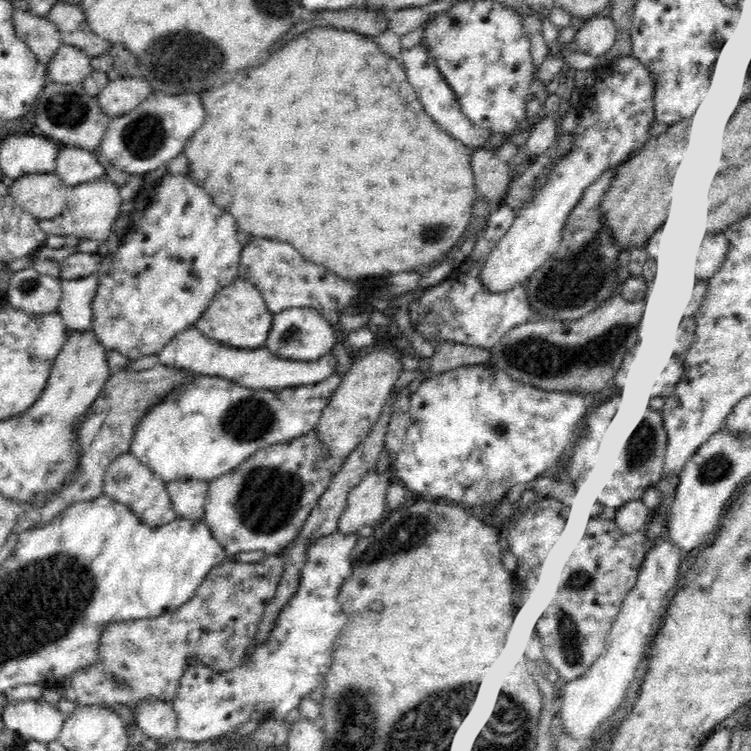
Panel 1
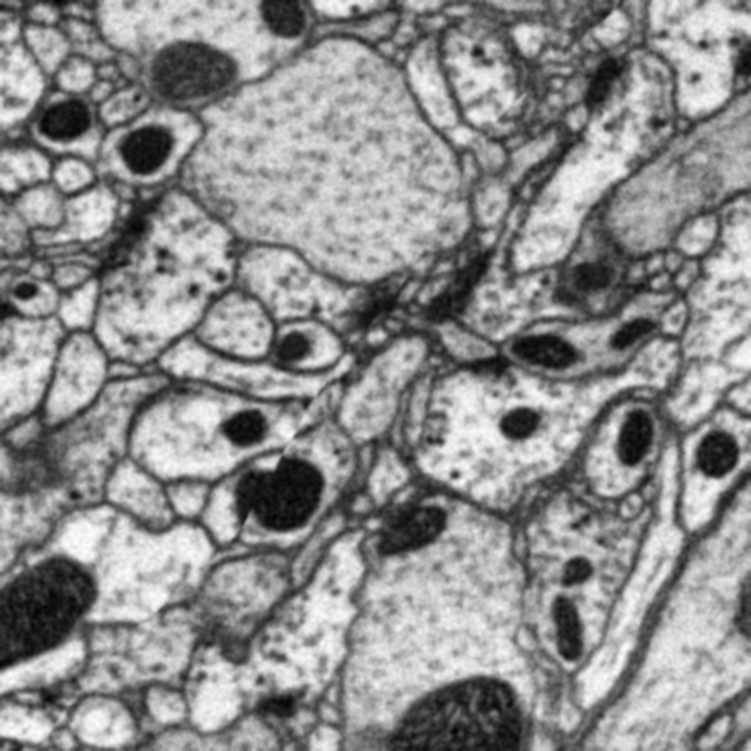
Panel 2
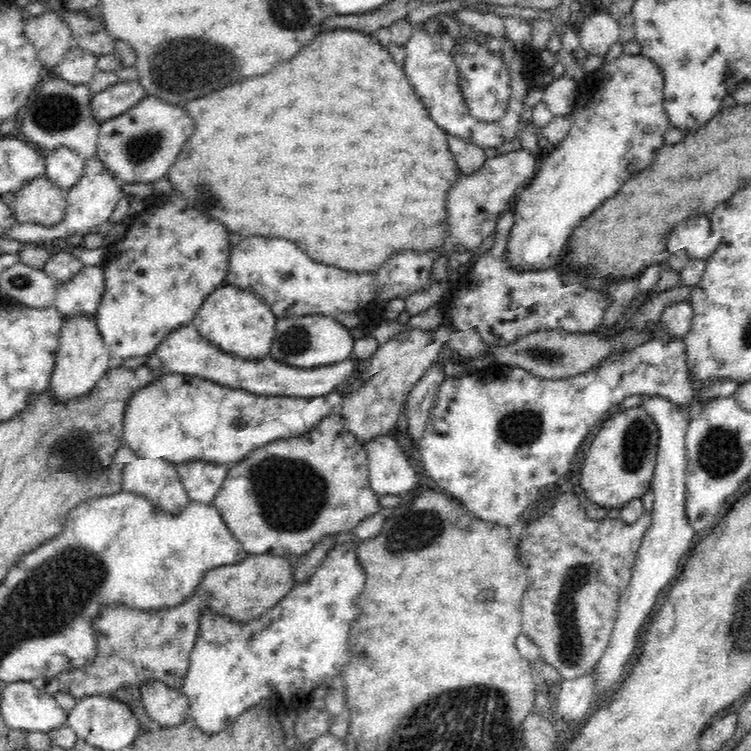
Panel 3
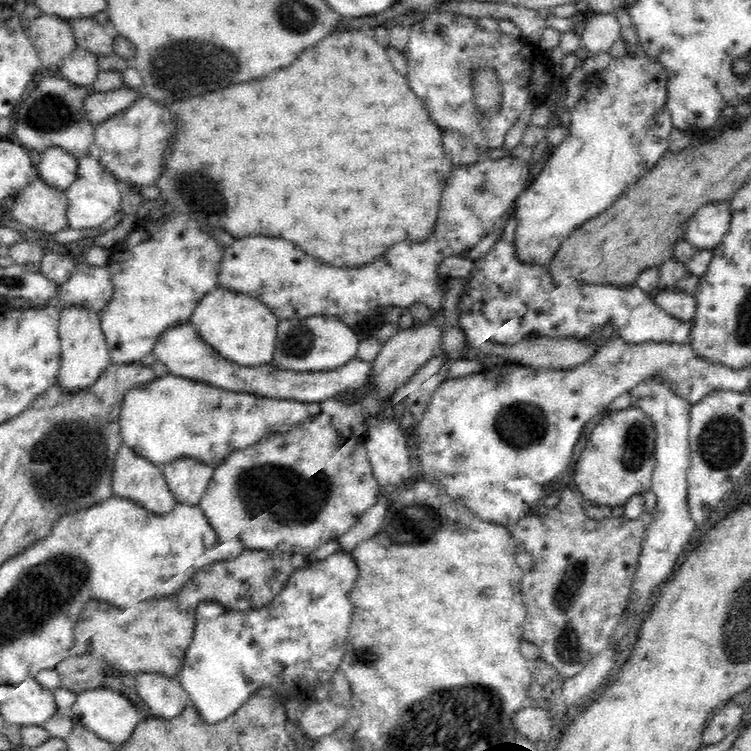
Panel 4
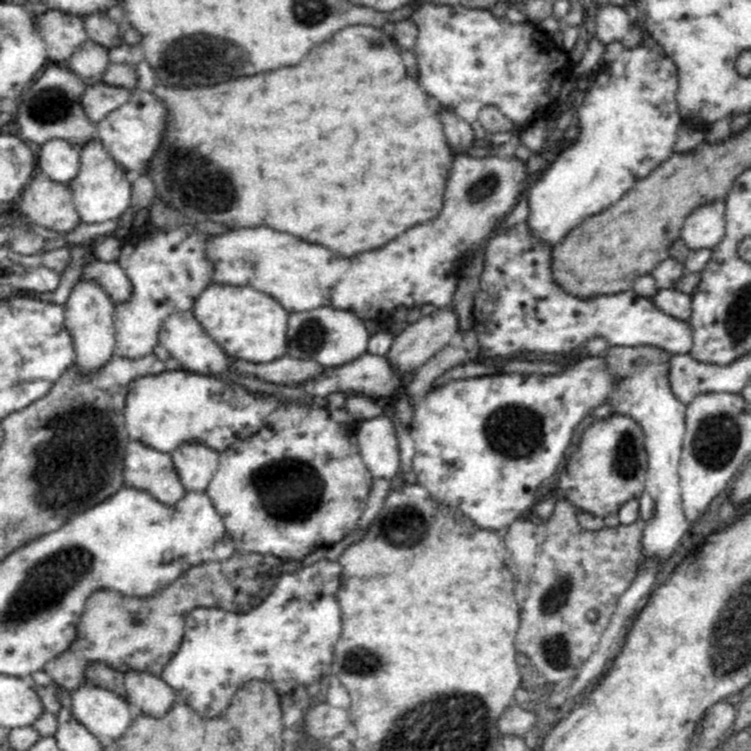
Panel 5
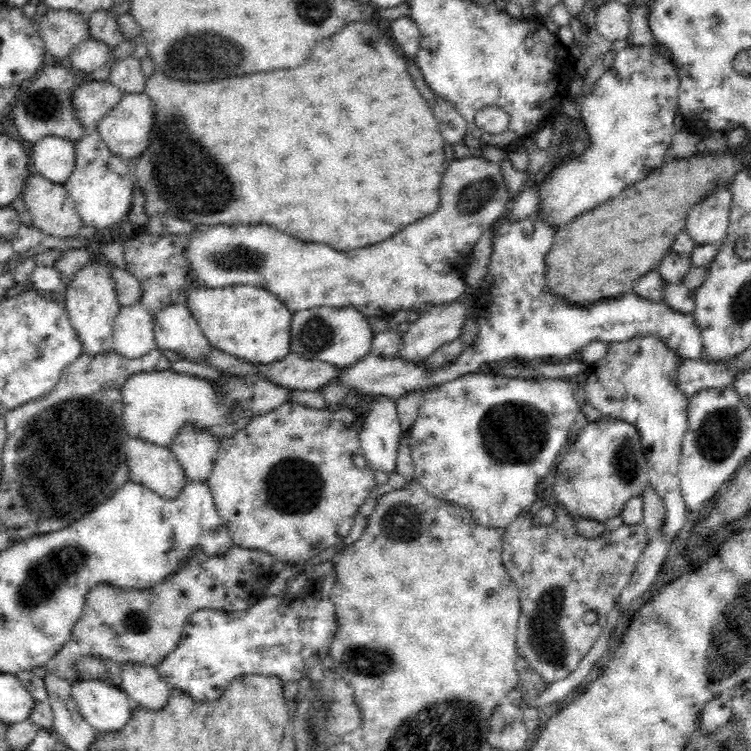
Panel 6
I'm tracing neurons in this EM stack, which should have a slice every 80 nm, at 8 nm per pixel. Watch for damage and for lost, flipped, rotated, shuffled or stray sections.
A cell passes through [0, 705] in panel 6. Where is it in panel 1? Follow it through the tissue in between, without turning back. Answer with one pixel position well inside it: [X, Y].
[36, 720]

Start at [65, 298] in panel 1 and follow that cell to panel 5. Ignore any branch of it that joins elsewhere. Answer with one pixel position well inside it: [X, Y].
[110, 276]

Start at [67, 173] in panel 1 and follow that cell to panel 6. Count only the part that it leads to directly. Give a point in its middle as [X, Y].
[55, 158]

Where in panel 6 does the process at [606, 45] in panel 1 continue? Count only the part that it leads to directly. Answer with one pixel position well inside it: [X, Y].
[612, 20]

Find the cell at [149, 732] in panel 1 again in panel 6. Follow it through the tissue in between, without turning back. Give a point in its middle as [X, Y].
[146, 688]

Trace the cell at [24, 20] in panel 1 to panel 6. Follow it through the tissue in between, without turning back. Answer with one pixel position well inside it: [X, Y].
[60, 31]

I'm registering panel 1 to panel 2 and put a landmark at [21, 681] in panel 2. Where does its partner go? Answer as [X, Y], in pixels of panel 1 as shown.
[24, 672]

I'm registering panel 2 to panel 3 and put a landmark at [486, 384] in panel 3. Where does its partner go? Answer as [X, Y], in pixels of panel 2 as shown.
[484, 378]

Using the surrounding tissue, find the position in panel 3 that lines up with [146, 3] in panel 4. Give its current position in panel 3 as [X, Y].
[146, 0]

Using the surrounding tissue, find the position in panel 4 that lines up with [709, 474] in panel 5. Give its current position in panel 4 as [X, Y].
[717, 469]

